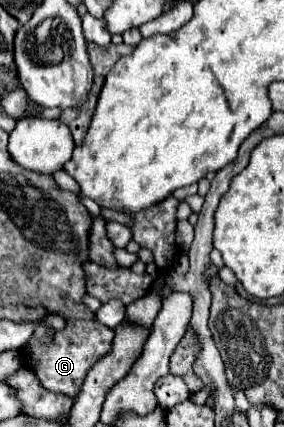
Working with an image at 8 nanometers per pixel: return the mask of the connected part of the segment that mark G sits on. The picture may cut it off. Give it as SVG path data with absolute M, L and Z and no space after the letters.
M67 320L67 328L61 332L57 330L53 334L53 342L49 342L47 346L41 346L35 340L29 340L29 346L33 346L31 356L35 356L41 362L41 366L35 368L35 376L47 390L75 398L93 362L109 354L109 350L113 348L113 336L115 334L111 328L95 320Z

